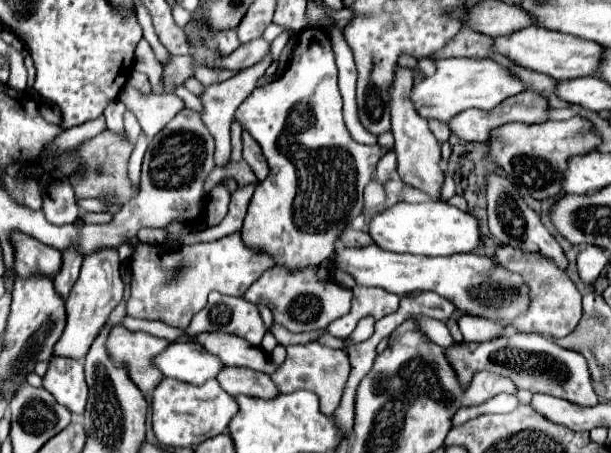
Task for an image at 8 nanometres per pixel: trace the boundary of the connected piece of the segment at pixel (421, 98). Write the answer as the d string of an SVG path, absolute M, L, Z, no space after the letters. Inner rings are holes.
M452 57L452 59L436 59L434 65L436 73L416 83L410 91L410 101L416 107L418 115L424 119L438 119L448 123L452 115L458 115L464 109L478 107L488 111L500 105L504 99L524 91L524 85L514 75L508 75L508 71L504 71L504 67L500 67L492 59Z

